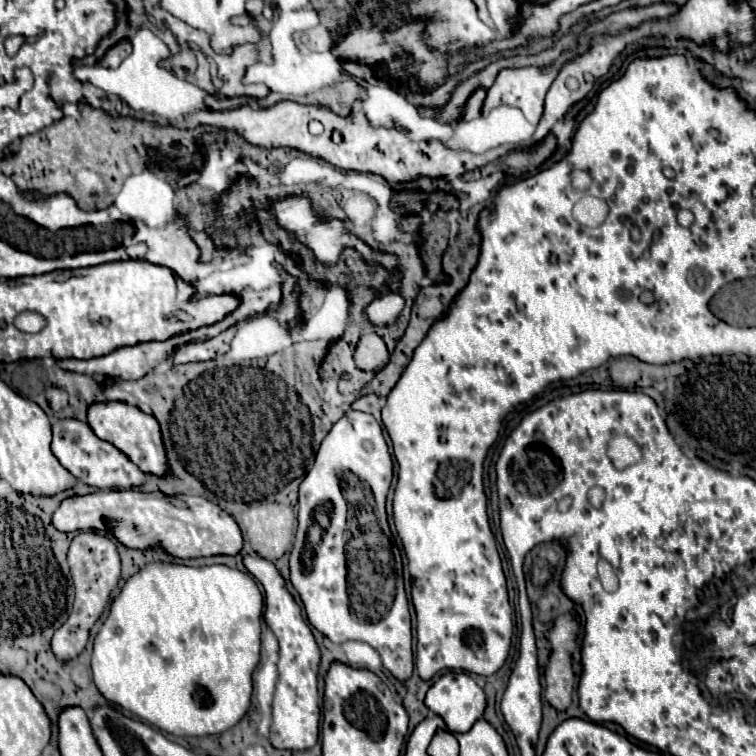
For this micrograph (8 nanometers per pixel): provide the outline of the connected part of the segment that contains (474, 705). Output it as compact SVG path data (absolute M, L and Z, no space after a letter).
M448 671L430 685L424 703L444 719L448 731L464 733L482 717L486 695L466 673Z

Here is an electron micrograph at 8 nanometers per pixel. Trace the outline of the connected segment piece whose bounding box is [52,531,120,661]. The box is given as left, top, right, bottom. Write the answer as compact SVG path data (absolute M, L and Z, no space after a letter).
M82 531L72 539L68 549L68 565L72 571L72 583L76 593L74 607L72 607L72 615L52 637L52 651L62 661L76 657L86 647L90 629L102 615L110 599L110 591L116 587L120 579L120 557L118 557L116 545L112 539L98 535L96 531Z

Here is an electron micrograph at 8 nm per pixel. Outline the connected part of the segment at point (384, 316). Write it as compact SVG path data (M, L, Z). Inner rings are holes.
M388 291L388 293L382 293L368 309L366 309L366 315L370 317L370 321L374 325L390 325L394 323L394 319L400 315L404 307L404 299L400 293L394 293L394 291Z

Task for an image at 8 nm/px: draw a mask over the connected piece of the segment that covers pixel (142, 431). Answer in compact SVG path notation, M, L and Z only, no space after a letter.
M126 401L92 403L88 407L88 425L102 441L112 443L122 453L126 453L144 473L154 473L154 475L168 473L168 463L166 463L166 453L164 453L158 421L152 415L138 409L136 405L130 405Z

